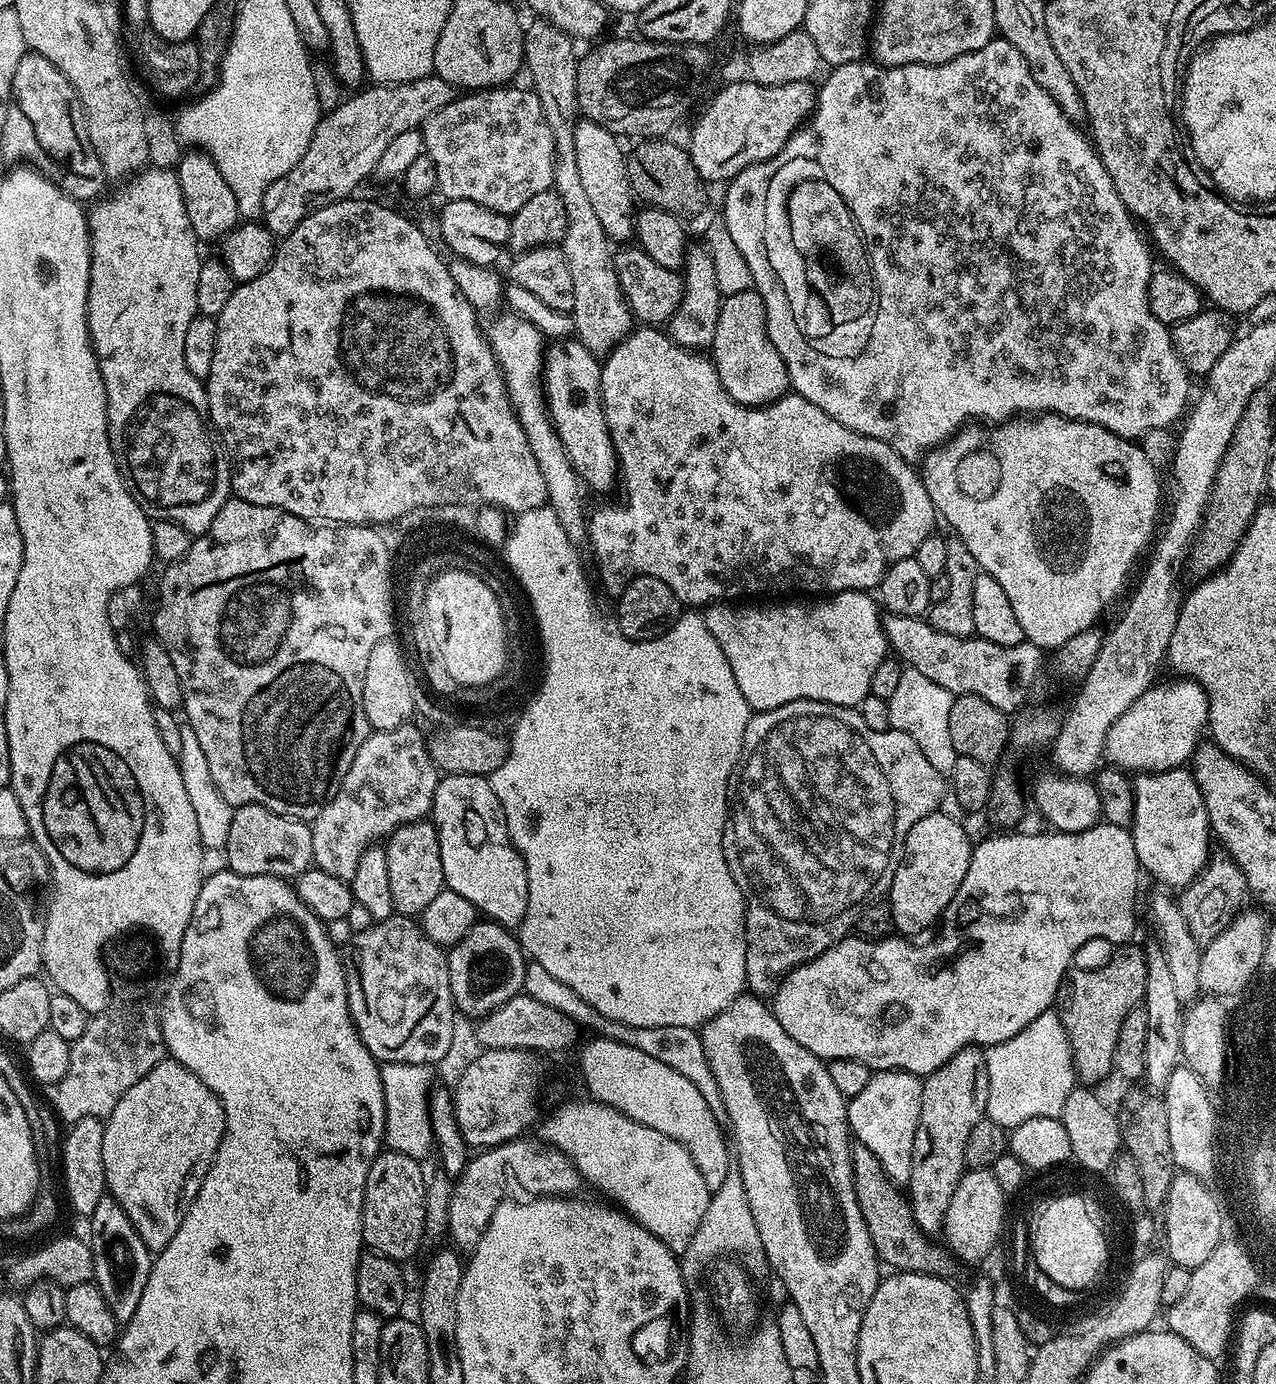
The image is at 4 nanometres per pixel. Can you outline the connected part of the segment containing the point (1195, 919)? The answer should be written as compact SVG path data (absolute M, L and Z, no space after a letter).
M1213 855L1200 871L1200 875L1178 896L1180 909L1186 918L1186 926L1190 926L1190 934L1194 934L1194 938L1202 946L1218 938L1218 934L1222 934L1222 930L1230 926L1232 919L1239 916L1245 907L1244 899L1249 899L1250 896L1248 883L1240 867L1232 861L1231 856L1219 855Z

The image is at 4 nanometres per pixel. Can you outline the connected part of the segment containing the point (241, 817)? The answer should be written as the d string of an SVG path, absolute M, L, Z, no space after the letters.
M247 804L235 809L230 822L230 834L223 849L227 871L243 876L301 876L312 863L312 829L303 820L292 816L274 814L257 804Z

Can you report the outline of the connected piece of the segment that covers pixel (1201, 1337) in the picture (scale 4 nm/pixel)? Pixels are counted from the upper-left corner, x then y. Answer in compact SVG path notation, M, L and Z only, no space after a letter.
M1219 1244L1214 1254L1210 1254L1210 1258L1202 1262L1202 1266L1192 1269L1190 1287L1186 1289L1186 1294L1182 1294L1182 1298L1178 1298L1178 1302L1174 1302L1167 1309L1167 1331L1178 1334L1178 1338L1190 1342L1190 1346L1194 1346L1198 1354L1217 1358L1216 1356L1223 1354L1227 1344L1229 1347L1230 1337L1234 1332L1234 1317L1237 1315L1236 1307L1248 1295L1253 1295L1257 1279L1254 1269L1241 1257L1240 1251L1236 1251L1231 1244Z

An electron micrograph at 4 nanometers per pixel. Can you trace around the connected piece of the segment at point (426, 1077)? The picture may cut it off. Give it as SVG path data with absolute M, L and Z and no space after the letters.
M380 1064L384 1091L383 1143L391 1151L421 1162L427 1161L428 1151L434 1148L428 1113L430 1093L434 1087L432 1072L433 1069L426 1064Z

